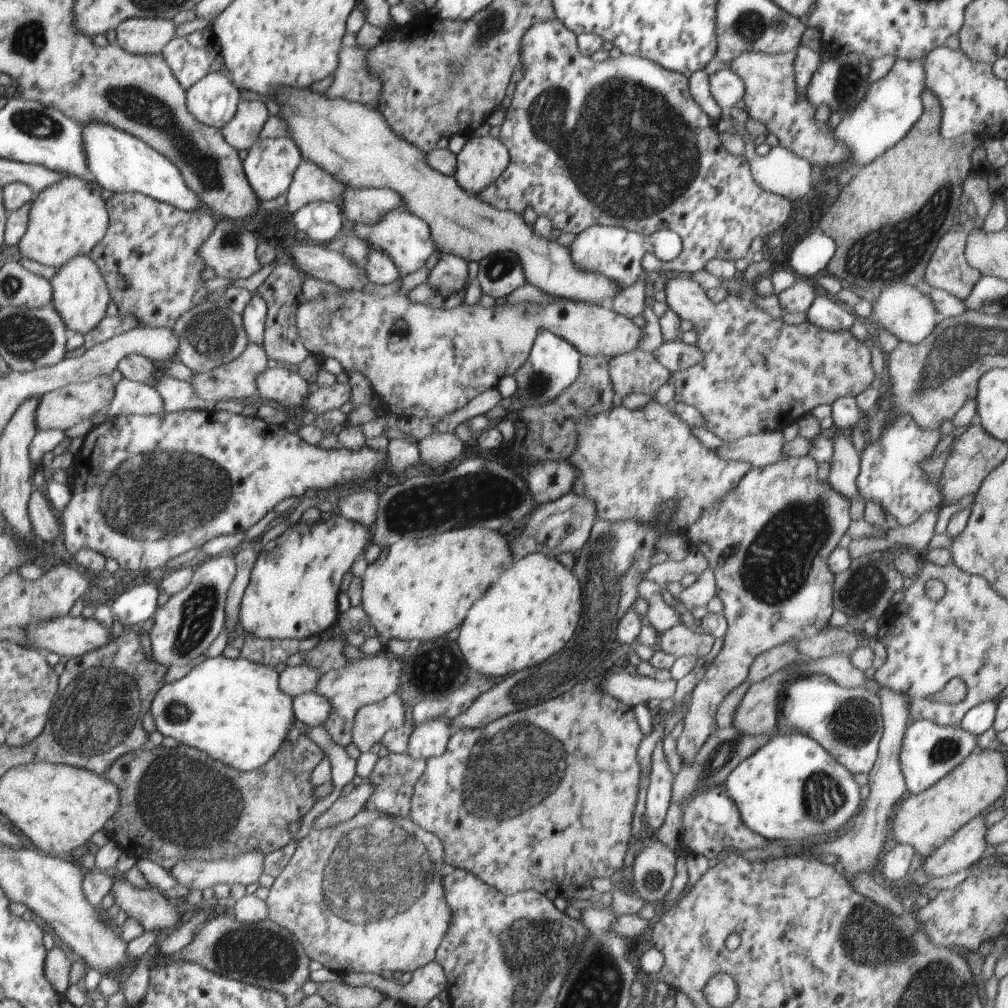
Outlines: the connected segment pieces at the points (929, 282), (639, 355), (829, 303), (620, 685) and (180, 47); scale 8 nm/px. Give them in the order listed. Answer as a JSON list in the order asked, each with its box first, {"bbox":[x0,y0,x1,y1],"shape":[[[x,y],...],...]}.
[{"bbox":[923,230,982,301],"shape":[[[950,230],[940,239],[924,270],[923,286],[946,290],[961,301],[970,296],[982,274],[964,256],[966,236],[964,230]]]},{"bbox":[608,349,671,399],"shape":[[[641,349],[612,357],[608,370],[614,394],[621,399],[628,394],[646,394],[654,398],[658,388],[671,377],[653,353]]]},{"bbox":[805,290,858,332],"shape":[[[818,290],[812,306],[805,314],[807,321],[828,332],[850,332],[858,317],[833,295]]]},{"bbox":[598,671,677,707],"shape":[[[605,671],[601,677],[602,682],[598,688],[604,694],[610,694],[612,698],[616,698],[630,707],[634,707],[640,702],[648,703],[652,698],[654,700],[672,699],[676,692],[677,680],[674,679],[657,681],[647,676],[608,671]]]},{"bbox":[161,27,223,90],"shape":[[[212,27],[170,40],[161,55],[186,90],[207,74],[220,71],[223,62],[221,44]]]}]

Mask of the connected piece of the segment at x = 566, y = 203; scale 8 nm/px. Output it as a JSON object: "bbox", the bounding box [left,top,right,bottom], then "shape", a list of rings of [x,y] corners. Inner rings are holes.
{"bbox":[476,20,792,275],"shape":[[[548,20],[548,22],[538,22],[538,24],[534,24],[532,28],[528,28],[526,30],[526,34],[524,34],[524,38],[522,38],[522,48],[520,48],[520,60],[522,60],[522,68],[524,69],[524,78],[517,83],[516,89],[514,90],[512,102],[510,107],[507,108],[506,116],[504,118],[503,124],[501,125],[499,139],[502,141],[502,144],[506,146],[510,156],[510,162],[508,163],[508,168],[502,172],[502,176],[494,182],[494,184],[490,184],[490,186],[486,187],[484,191],[478,192],[476,196],[482,202],[486,202],[486,204],[490,204],[490,206],[494,206],[496,210],[512,210],[512,212],[518,212],[520,216],[524,216],[525,209],[527,207],[531,207],[534,212],[536,212],[537,216],[548,216],[550,218],[550,224],[552,224],[552,228],[561,230],[561,232],[570,232],[573,234],[580,234],[582,230],[586,230],[586,228],[590,228],[590,226],[594,225],[606,225],[606,226],[615,226],[618,228],[624,228],[624,230],[630,230],[630,232],[638,232],[638,234],[651,235],[655,232],[658,232],[662,229],[672,230],[676,232],[678,236],[680,236],[682,240],[682,251],[680,254],[671,261],[661,261],[654,255],[652,252],[646,252],[644,254],[644,258],[642,260],[643,270],[647,273],[651,272],[659,272],[662,270],[665,274],[669,273],[671,275],[675,274],[692,274],[694,272],[698,272],[705,268],[706,264],[710,262],[712,259],[720,259],[720,260],[729,260],[735,262],[740,258],[749,257],[748,248],[750,248],[750,244],[752,244],[752,240],[756,240],[756,238],[762,238],[773,235],[776,232],[780,232],[785,226],[787,226],[790,216],[790,212],[792,212],[792,201],[788,200],[788,198],[779,195],[772,194],[772,192],[766,192],[763,188],[760,188],[756,182],[754,182],[754,177],[752,176],[752,171],[750,170],[750,164],[748,164],[748,159],[745,155],[736,156],[730,154],[728,150],[722,145],[720,142],[720,138],[718,137],[718,130],[716,127],[716,123],[698,106],[698,103],[692,98],[690,94],[690,89],[688,88],[688,77],[684,76],[680,73],[672,72],[667,68],[662,68],[656,62],[652,62],[652,60],[648,60],[647,58],[630,55],[621,54],[618,58],[608,57],[607,60],[604,61],[594,61],[591,57],[586,57],[583,54],[580,54],[578,50],[577,43],[577,34],[574,32],[570,32],[570,29],[567,26],[564,26],[560,20]]]}

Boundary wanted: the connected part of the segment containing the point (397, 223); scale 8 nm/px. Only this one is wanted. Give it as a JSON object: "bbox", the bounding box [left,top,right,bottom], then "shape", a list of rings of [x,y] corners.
{"bbox":[349,208,436,277],"shape":[[[396,208],[392,212],[386,212],[384,218],[376,224],[360,222],[349,226],[349,228],[362,242],[372,246],[374,250],[380,249],[384,254],[388,254],[388,258],[396,265],[400,277],[420,270],[436,249],[430,227],[421,218],[406,209]]]}

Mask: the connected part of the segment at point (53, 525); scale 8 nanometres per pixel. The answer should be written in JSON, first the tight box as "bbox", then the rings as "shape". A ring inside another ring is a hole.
{"bbox":[27,487,60,542],"shape":[[[36,487],[27,506],[32,530],[44,542],[54,542],[59,536],[60,521],[54,516],[54,507],[42,488]]]}

